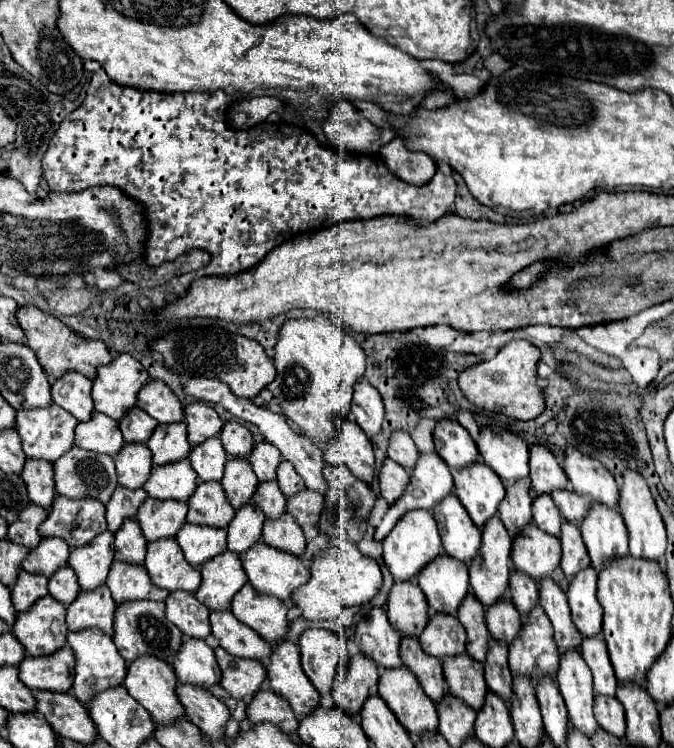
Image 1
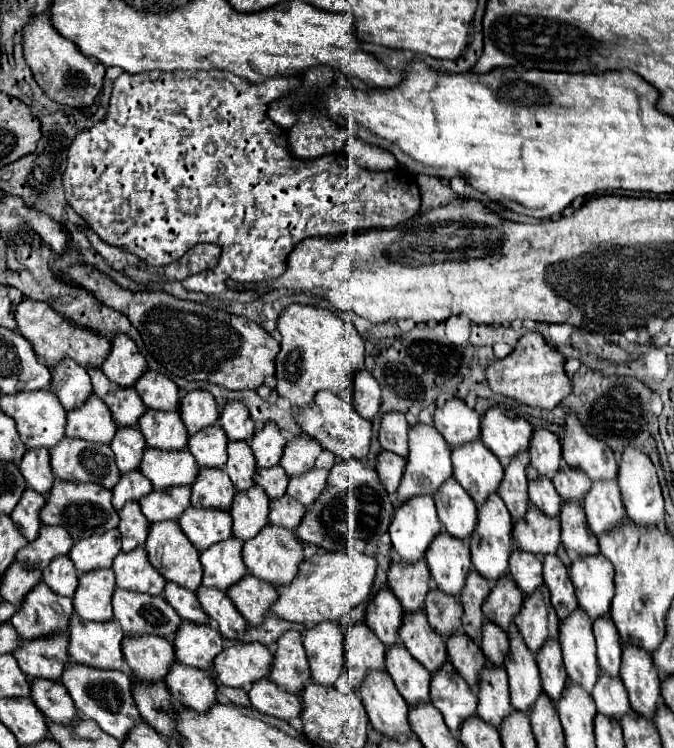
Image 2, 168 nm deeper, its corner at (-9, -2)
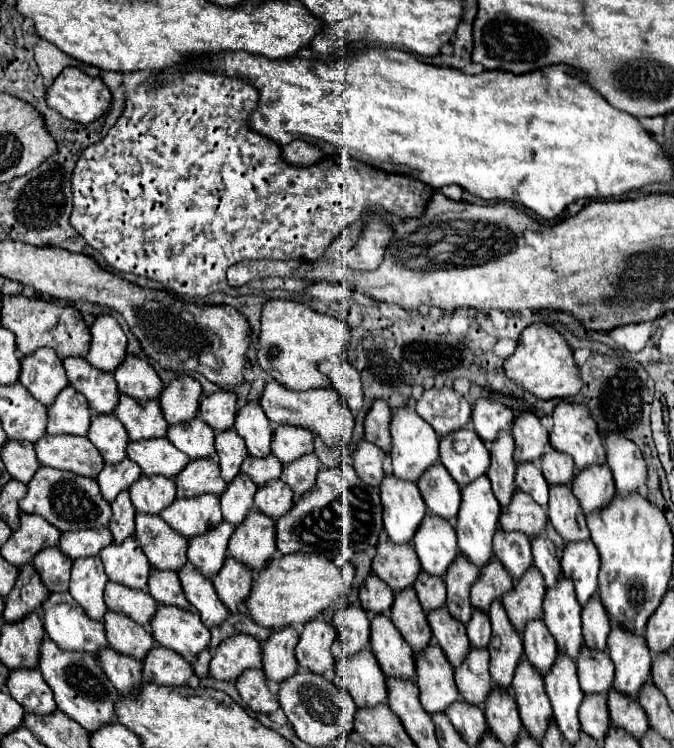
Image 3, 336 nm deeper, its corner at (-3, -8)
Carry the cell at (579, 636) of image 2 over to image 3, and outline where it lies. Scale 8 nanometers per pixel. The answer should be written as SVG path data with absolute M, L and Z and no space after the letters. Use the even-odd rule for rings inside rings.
M561 576L557 588L545 590L545 616L549 632L553 634L557 648L577 660L577 654L583 644L581 634L581 604L573 596L573 584Z

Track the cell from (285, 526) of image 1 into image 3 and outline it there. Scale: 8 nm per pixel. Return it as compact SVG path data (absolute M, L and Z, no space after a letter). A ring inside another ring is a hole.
M277 478L271 484L257 488L257 492L255 492L255 506L263 514L267 514L271 518L279 518L279 516L283 516L285 512L291 510L291 506L293 506L293 492L291 492L291 488L285 482L281 482Z

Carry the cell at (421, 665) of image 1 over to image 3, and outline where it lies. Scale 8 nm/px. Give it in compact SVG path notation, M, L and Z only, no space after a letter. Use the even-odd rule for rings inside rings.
M405 588L405 592L395 594L391 620L413 650L423 650L429 644L433 634L413 588Z

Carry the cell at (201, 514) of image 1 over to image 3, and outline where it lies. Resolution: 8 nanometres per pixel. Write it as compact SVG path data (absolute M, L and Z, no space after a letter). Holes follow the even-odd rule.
M215 458L209 460L191 460L177 476L177 498L191 498L205 492L221 494L227 488L227 482L219 474L219 464Z

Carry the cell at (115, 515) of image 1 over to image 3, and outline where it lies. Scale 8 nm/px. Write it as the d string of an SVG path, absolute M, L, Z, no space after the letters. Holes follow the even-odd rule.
M125 458L123 464L105 464L105 468L97 476L97 482L101 486L103 498L107 502L113 502L115 496L121 490L127 490L139 476L141 476L141 470L137 468L137 464Z

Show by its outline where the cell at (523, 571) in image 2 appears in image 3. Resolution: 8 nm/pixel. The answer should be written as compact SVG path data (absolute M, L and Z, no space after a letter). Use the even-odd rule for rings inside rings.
M501 532L493 536L493 554L503 562L513 580L519 580L525 570L533 564L531 540L521 536L521 532Z

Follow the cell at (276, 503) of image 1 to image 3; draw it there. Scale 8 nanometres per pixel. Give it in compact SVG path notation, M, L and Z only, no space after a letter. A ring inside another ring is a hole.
M269 454L269 456L263 456L263 458L253 458L253 456L247 456L243 460L243 466L241 466L241 472L247 474L257 486L263 486L267 484L269 480L275 480L281 476L281 470L283 470L283 464L281 460L277 460L277 456Z

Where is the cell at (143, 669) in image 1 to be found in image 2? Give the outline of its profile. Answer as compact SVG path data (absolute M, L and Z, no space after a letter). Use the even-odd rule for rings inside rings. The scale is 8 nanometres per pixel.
M139 636L123 640L123 656L127 666L133 670L135 682L161 682L167 676L167 668L175 662L173 644L165 638Z

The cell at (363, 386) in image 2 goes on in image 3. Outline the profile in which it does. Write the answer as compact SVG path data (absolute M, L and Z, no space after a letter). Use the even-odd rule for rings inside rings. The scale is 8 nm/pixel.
M347 360L319 362L319 372L325 374L333 382L333 386L339 390L341 398L347 402L347 406L353 412L361 410L361 406L363 406L361 378L359 378L359 372Z

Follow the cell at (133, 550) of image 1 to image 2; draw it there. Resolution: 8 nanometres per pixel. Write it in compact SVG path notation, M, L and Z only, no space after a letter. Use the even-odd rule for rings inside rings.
M137 502L127 504L121 512L121 522L119 522L119 532L123 536L123 552L135 550L137 546L143 546L149 534L149 522L143 518L143 512Z

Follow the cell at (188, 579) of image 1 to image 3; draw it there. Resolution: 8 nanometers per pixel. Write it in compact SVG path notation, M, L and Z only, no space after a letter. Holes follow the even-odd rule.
M135 514L135 536L153 568L177 572L187 562L187 540L159 516Z

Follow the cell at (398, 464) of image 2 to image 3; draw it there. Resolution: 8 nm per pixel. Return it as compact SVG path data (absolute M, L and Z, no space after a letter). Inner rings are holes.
M359 440L355 452L351 454L357 476L369 486L379 486L385 476L381 456L383 456L383 450L377 448L375 444L369 444L367 440Z

